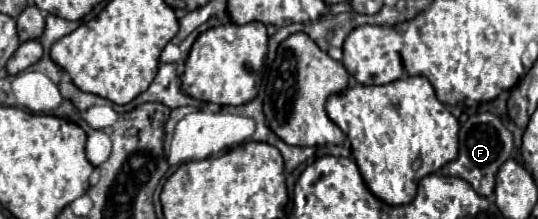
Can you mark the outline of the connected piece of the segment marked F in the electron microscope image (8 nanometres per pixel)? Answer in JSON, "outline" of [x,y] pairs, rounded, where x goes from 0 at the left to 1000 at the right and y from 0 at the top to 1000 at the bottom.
{"outline":[[[901,511],[872,530],[872,548],[853,594],[853,712],[849,731],[827,749],[820,795],[861,813],[883,858],[883,877],[913,904],[920,868],[920,795],[931,767],[931,749],[946,721],[950,676],[954,676],[954,621],[920,521]]]}

